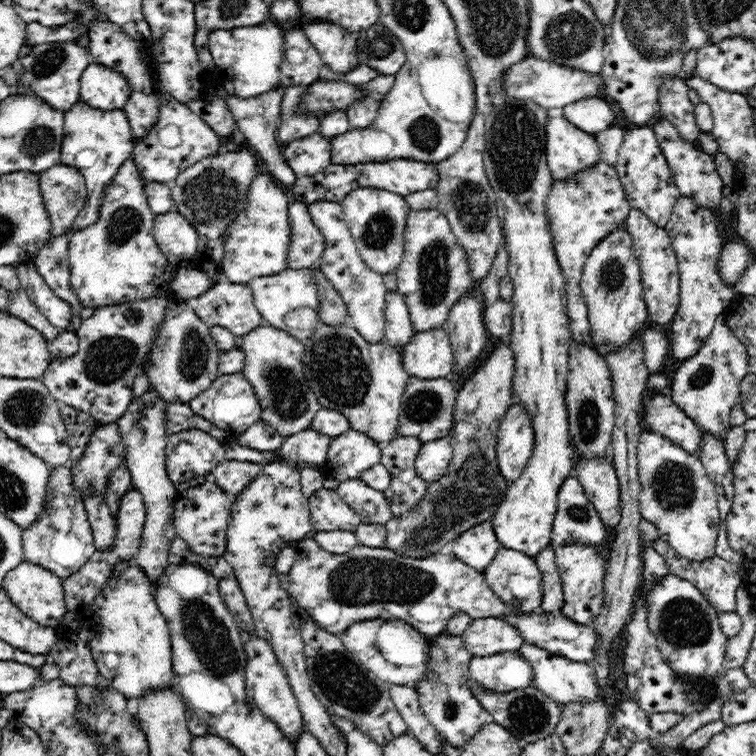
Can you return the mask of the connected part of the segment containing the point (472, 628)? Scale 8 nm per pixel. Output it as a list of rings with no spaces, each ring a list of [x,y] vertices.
[[[501,617],[473,619],[460,637],[472,657],[519,651],[525,643],[520,631]]]

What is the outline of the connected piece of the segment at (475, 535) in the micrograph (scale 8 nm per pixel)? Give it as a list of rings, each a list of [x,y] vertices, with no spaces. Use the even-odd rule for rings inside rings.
[[[489,519],[469,528],[455,539],[453,553],[464,564],[482,572],[494,560],[500,548],[501,544]]]

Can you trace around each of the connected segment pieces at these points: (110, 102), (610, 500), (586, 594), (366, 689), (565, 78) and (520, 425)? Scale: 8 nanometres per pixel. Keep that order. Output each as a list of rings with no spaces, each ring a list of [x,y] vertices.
[[[91,62],[80,79],[79,102],[100,110],[122,109],[131,93],[128,81],[115,70]]]
[[[577,458],[574,476],[579,479],[602,522],[615,527],[621,519],[619,480],[611,458]]]
[[[579,542],[554,545],[554,552],[565,598],[561,613],[572,618],[574,622],[592,624],[604,606],[603,582],[608,561],[607,553],[599,545],[584,545]]]
[[[291,596],[290,605],[292,620],[304,641],[307,676],[312,691],[331,716],[350,720],[382,746],[401,734],[409,733],[408,725],[399,716],[391,699],[391,685],[380,680],[376,674],[369,674],[353,652],[344,647],[341,638],[320,628]]]
[[[528,56],[510,66],[510,70],[502,76],[502,89],[507,97],[530,99],[544,109],[562,108],[586,98],[605,97],[604,77],[601,74],[590,74],[534,56]]]
[[[514,402],[497,430],[497,463],[504,479],[511,482],[523,473],[534,448],[530,415],[522,403]]]

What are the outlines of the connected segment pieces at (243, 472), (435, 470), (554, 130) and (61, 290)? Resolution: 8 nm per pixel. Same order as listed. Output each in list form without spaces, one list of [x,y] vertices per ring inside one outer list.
[[[239,460],[220,462],[210,474],[216,484],[229,495],[237,496],[241,490],[260,472],[261,465]]]
[[[447,437],[425,442],[415,460],[418,476],[429,483],[440,480],[447,473],[452,455]]]
[[[549,117],[546,124],[546,156],[547,166],[554,181],[568,181],[577,172],[592,169],[600,162],[599,144],[595,135],[588,134],[576,128],[569,120],[563,117]]]
[[[70,234],[53,236],[49,242],[40,248],[35,254],[32,262],[37,271],[43,276],[46,284],[54,291],[58,298],[70,303],[72,307],[72,318],[70,328],[77,330],[82,323],[80,311],[83,305],[70,283],[70,267],[68,264],[68,248],[70,245]]]

